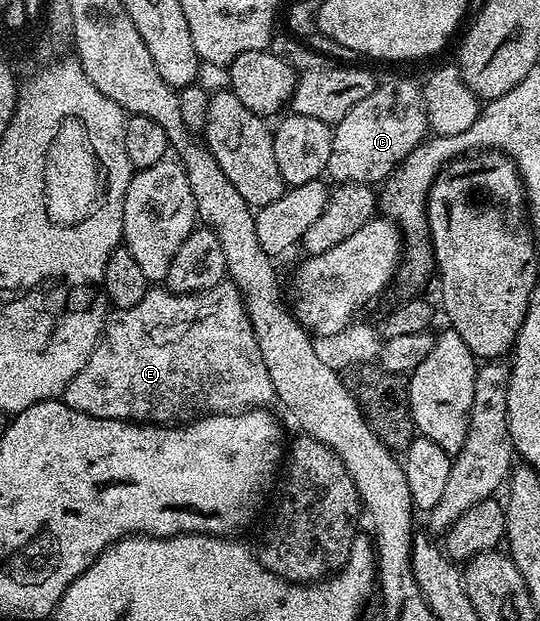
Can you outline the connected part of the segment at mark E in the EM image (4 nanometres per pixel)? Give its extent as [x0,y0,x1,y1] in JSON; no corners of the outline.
[62,279,276,425]

